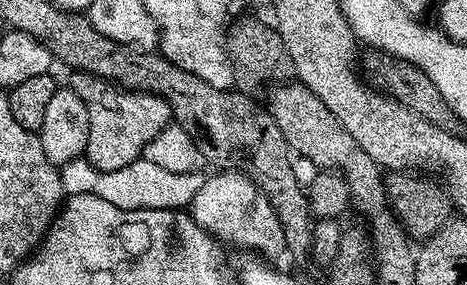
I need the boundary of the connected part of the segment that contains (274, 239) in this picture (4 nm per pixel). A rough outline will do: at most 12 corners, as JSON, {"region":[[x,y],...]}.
{"region":[[210,173],[191,207],[218,242],[273,260],[279,216],[247,174]]}

